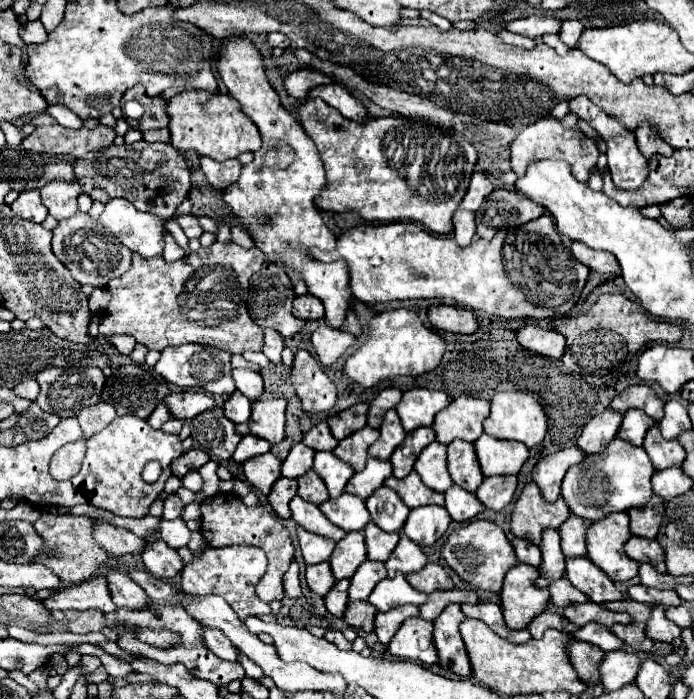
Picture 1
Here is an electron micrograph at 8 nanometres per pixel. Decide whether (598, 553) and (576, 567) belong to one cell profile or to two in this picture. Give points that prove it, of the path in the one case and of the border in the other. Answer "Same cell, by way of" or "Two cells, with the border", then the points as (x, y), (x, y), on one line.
Two cells, with the border (586, 556), (589, 557), (589, 560), (595, 566), (598, 566), (605, 572), (609, 580), (617, 584)

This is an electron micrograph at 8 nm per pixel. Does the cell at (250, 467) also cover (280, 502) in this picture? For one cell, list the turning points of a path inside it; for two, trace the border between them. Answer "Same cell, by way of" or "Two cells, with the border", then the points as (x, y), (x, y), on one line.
Two cells, with the border (267, 496), (270, 494), (273, 484), (282, 475)

